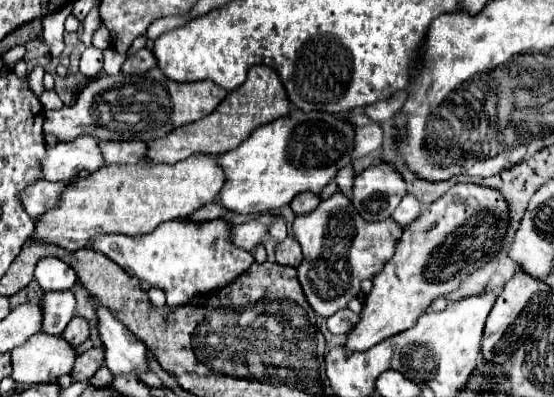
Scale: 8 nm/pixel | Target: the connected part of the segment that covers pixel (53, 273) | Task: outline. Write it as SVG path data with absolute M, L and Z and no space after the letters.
M43 257L35 265L33 279L37 281L37 285L41 289L61 291L61 289L71 289L75 285L75 281L77 281L77 275L61 259L57 259L57 257Z

